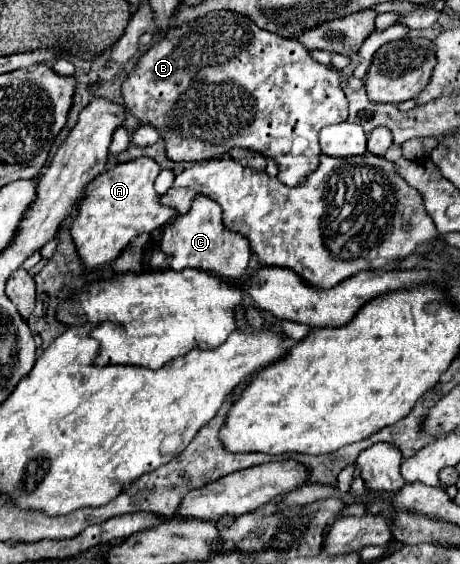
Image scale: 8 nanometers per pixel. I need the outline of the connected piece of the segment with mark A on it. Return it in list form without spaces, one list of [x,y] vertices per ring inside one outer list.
[[[138,158],[118,164],[96,176],[86,188],[78,204],[78,216],[70,226],[70,234],[80,256],[82,266],[88,270],[114,262],[122,250],[142,232],[152,232],[166,226],[176,214],[168,206],[160,206],[160,196],[154,192],[154,180],[160,166],[152,158]]]

